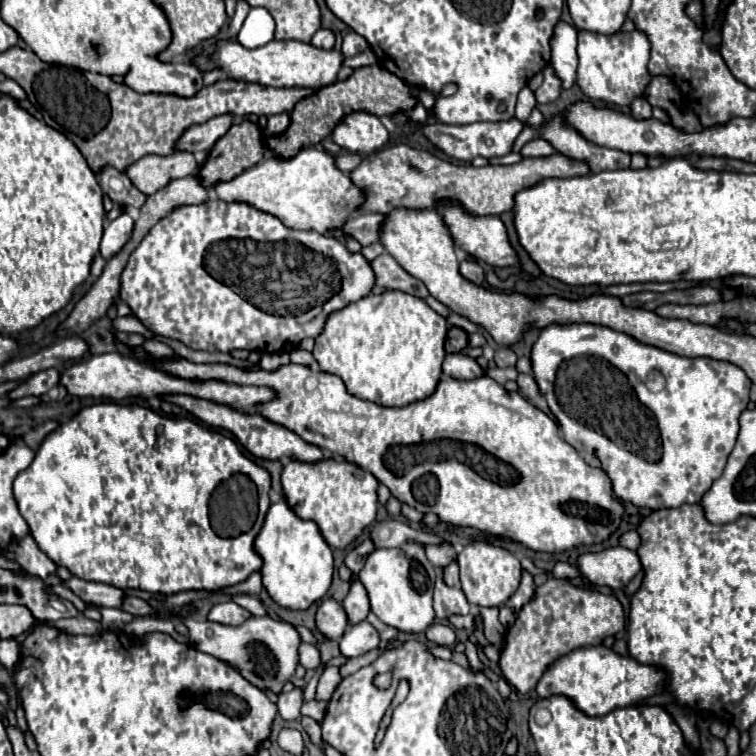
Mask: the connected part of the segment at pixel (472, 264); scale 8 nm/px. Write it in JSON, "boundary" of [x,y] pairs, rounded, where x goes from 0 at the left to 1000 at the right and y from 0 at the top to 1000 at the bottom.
{"boundary":[[[612,343],[610,345],[610,351],[607,351],[607,358],[610,358],[610,364],[615,366],[615,369],[620,369],[620,372],[626,372],[626,374],[631,374],[631,377],[636,377],[639,374],[639,356],[636,356],[636,351],[631,348],[631,345],[620,345],[620,343]]]}

